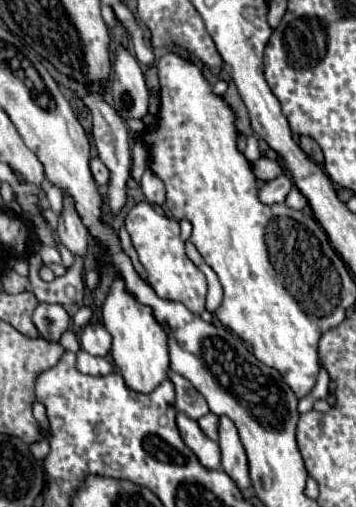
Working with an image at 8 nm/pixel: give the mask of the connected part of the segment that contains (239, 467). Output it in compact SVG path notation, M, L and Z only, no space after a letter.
M226 416L220 418L220 450L222 450L222 470L238 484L240 490L246 490L250 486L248 476L248 458L244 452L244 446L240 442L238 430L234 422Z

